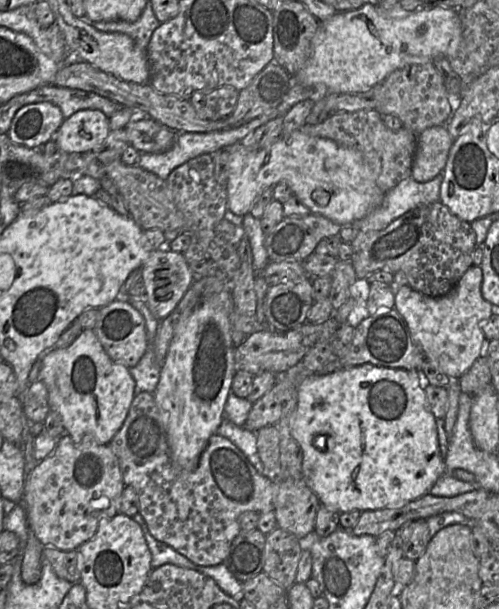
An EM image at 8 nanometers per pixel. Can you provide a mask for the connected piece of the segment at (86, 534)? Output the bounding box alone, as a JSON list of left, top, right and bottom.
[22,433,124,550]

